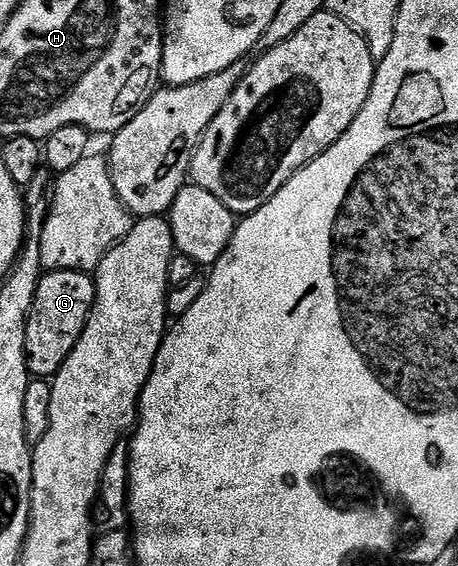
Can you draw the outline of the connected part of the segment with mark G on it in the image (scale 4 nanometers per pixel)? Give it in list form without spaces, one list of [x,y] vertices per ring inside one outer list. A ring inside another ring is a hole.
[[[53,269],[44,272],[25,327],[27,372],[32,378],[54,378],[65,359],[69,359],[73,347],[77,347],[94,302],[95,282],[91,273],[81,273],[77,269]]]

